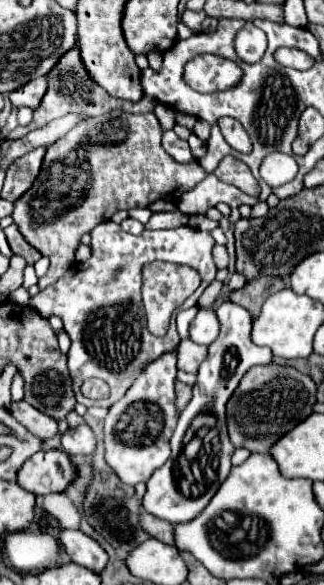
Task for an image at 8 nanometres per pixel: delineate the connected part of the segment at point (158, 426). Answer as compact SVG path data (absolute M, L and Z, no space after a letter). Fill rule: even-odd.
M163 355L163 359L149 363L145 371L133 381L127 393L115 401L105 417L105 459L115 469L119 479L127 485L147 481L169 455L169 439L175 431L179 411L175 407L175 377L177 355Z

